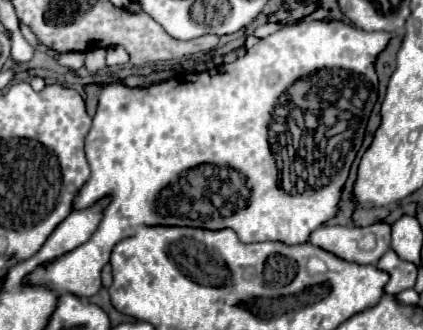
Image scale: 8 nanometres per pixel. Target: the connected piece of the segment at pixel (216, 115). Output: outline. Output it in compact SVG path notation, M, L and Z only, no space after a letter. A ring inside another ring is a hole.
M308 21L308 23L300 23L300 25L286 25L280 31L272 33L270 37L260 39L260 43L256 43L252 49L248 49L248 53L244 57L236 59L234 63L224 63L224 65L218 65L218 67L204 71L204 73L186 73L186 75L178 75L174 79L168 79L168 81L162 81L162 83L156 83L150 87L136 87L136 89L130 89L126 85L122 87L122 83L108 85L100 95L98 111L94 115L92 129L86 137L86 159L90 163L92 175L86 181L86 185L82 187L82 191L76 195L74 209L88 207L104 195L112 195L112 203L104 209L104 219L88 243L62 255L60 259L56 259L50 265L38 267L34 273L28 275L28 281L38 283L38 285L46 285L54 293L56 291L58 293L72 293L72 295L84 297L84 299L96 295L102 287L100 271L108 263L112 247L120 239L128 237L130 227L136 227L140 223L144 223L144 225L184 225L184 227L200 227L200 229L212 229L212 231L230 227L244 243L256 243L256 241L286 241L290 245L304 243L314 229L318 229L322 223L332 219L336 213L340 189L342 189L342 185L348 177L348 169L350 169L350 165L362 145L366 123L368 123L370 111L374 107L374 101L378 97L378 79L376 79L376 71L374 71L374 59L386 47L390 37L392 37L392 33L364 31L364 29L356 29L352 25L340 23L340 21ZM242 179L248 187L246 197L242 193Z

